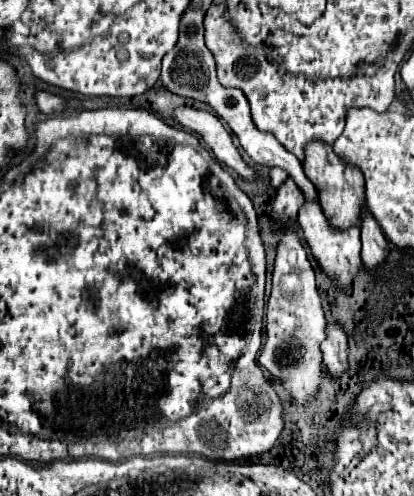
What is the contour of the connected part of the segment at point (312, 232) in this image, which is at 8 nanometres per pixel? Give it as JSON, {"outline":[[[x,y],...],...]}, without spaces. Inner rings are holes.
{"outline":[[[318,199],[302,203],[302,207],[298,211],[298,223],[300,223],[300,227],[304,231],[304,239],[310,245],[312,255],[320,263],[320,267],[330,277],[334,277],[338,287],[348,289],[352,285],[352,279],[354,279],[358,267],[360,267],[360,229],[356,225],[352,225],[352,227],[348,227],[344,231],[336,229],[330,223],[330,219],[326,217],[326,213],[324,213],[324,209],[322,209]]]}

